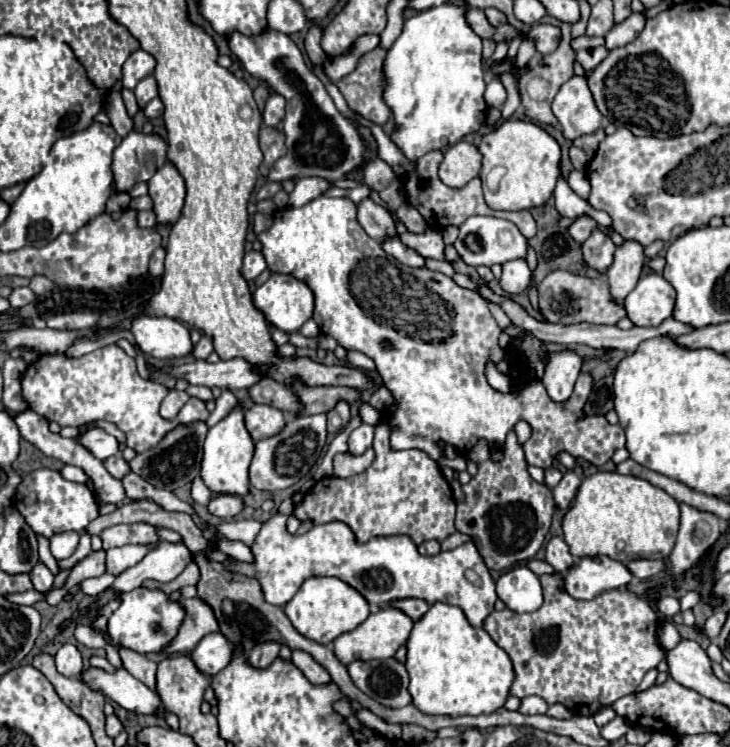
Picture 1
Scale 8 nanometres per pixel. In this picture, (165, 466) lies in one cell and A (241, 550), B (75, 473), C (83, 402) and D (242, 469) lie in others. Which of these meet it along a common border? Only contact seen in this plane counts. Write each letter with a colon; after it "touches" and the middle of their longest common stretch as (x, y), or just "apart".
A: apart
B: apart
C: touches (168, 433)
D: touches (202, 451)

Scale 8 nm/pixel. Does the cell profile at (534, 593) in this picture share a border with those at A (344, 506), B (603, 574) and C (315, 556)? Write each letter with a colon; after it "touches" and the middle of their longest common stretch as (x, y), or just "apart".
A: apart
B: apart
C: touches (495, 589)

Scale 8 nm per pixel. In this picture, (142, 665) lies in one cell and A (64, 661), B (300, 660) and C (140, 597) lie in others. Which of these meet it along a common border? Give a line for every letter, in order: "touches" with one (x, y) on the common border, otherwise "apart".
A: apart
B: apart
C: touches (132, 649)

